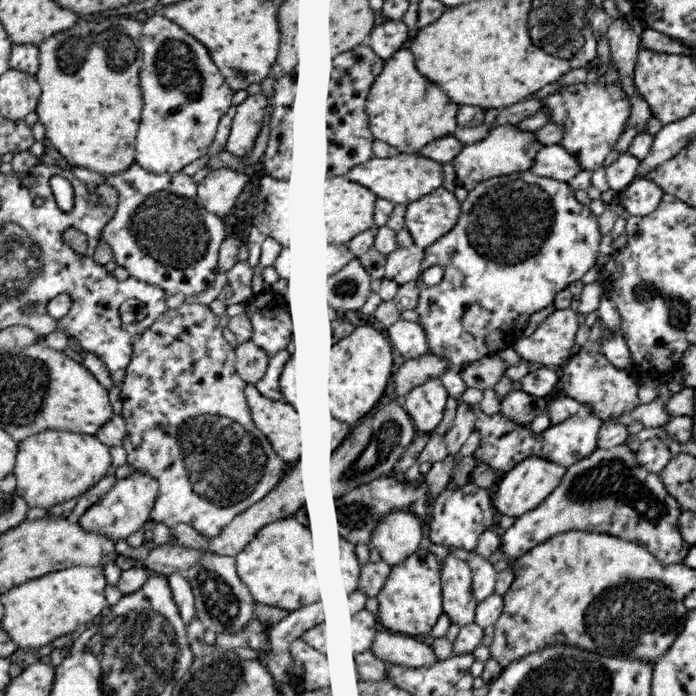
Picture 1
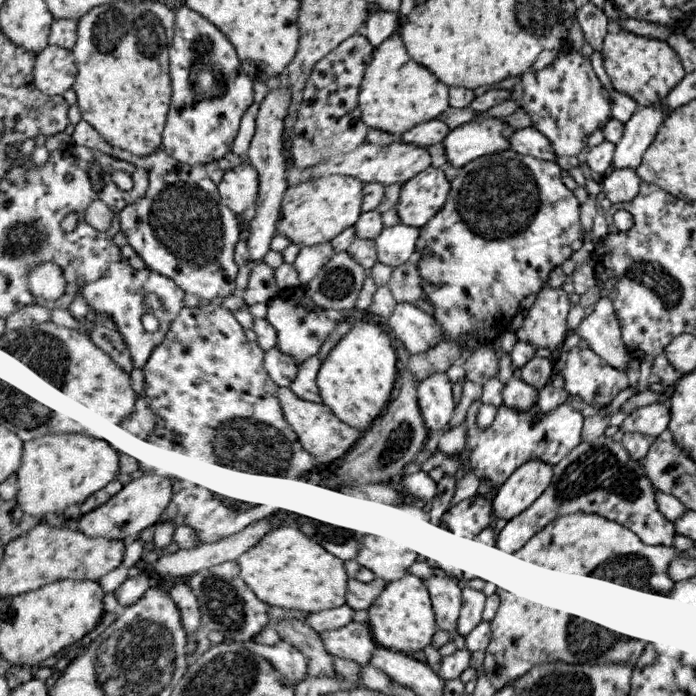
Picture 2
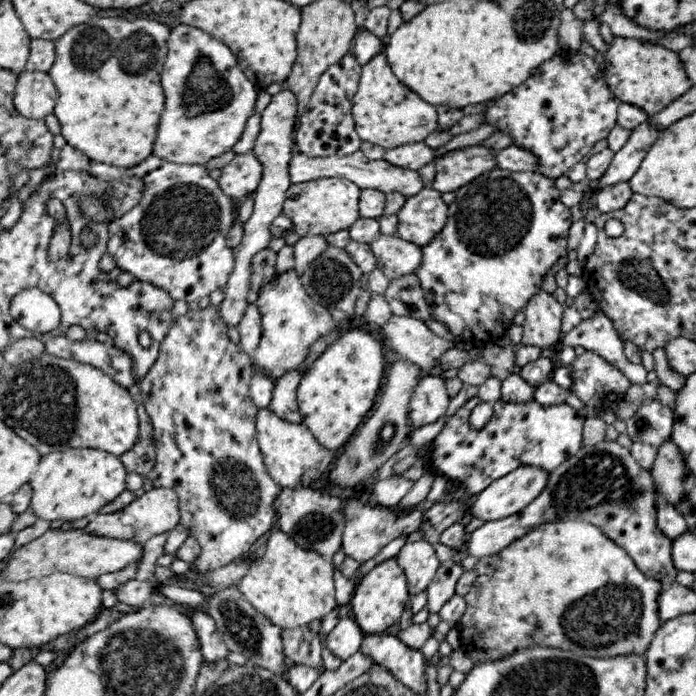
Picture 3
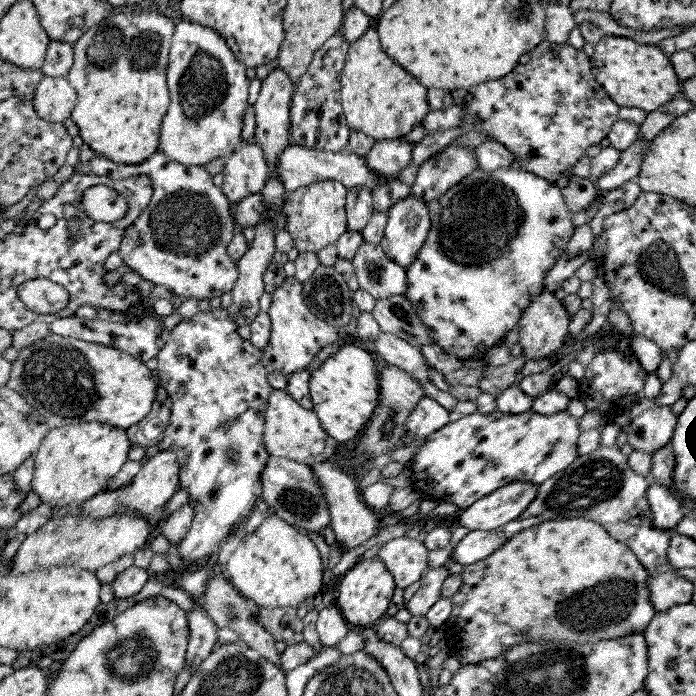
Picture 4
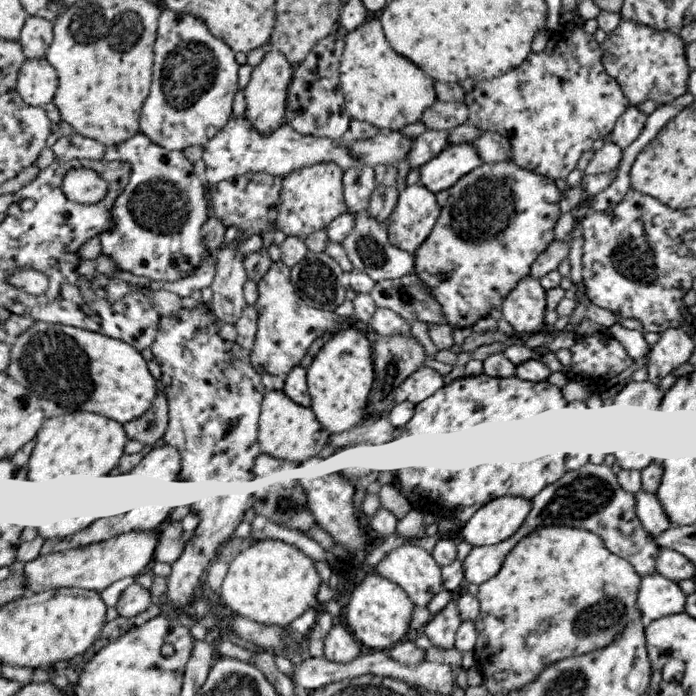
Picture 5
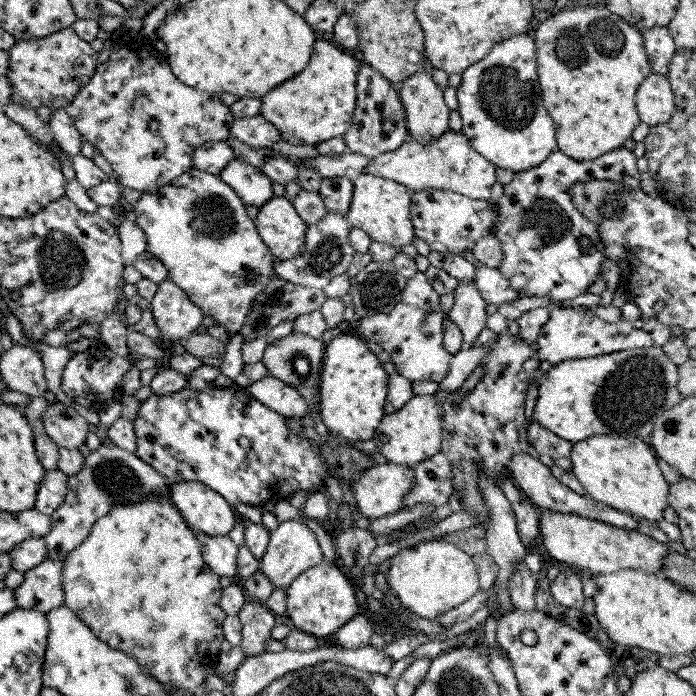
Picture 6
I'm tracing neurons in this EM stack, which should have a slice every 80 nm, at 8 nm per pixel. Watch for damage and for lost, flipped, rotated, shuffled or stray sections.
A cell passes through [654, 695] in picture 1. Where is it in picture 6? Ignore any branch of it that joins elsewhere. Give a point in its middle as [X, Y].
[11, 695]

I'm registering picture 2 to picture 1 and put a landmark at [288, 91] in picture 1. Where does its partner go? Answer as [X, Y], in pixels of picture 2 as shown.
[312, 85]

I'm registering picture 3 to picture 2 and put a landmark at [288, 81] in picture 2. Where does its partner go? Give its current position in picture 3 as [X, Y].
[292, 90]

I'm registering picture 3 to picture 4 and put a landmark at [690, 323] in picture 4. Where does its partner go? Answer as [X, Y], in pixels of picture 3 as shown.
[670, 321]

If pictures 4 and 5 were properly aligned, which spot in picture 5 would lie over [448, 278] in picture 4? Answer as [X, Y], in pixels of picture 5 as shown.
[452, 259]

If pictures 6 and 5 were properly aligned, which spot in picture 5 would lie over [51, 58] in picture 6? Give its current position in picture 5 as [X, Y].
[643, 48]

